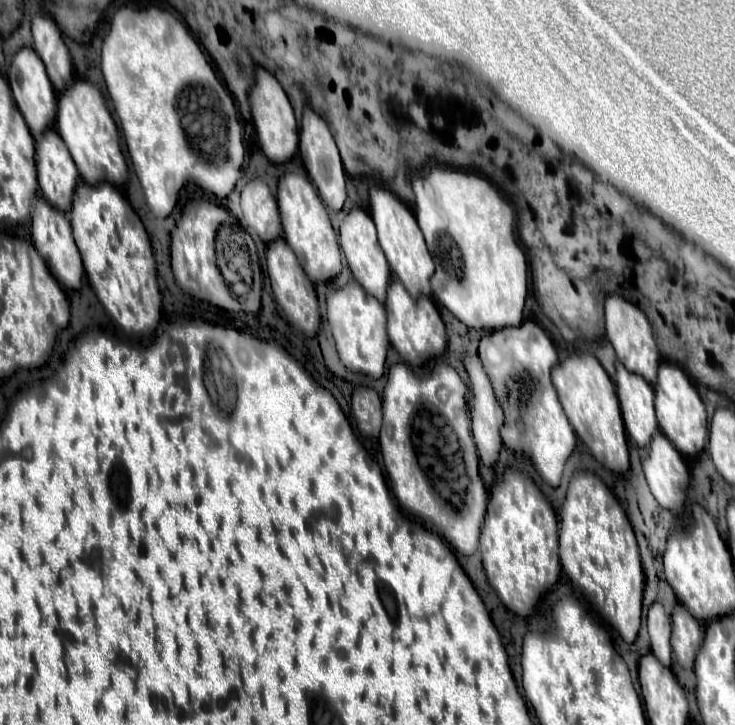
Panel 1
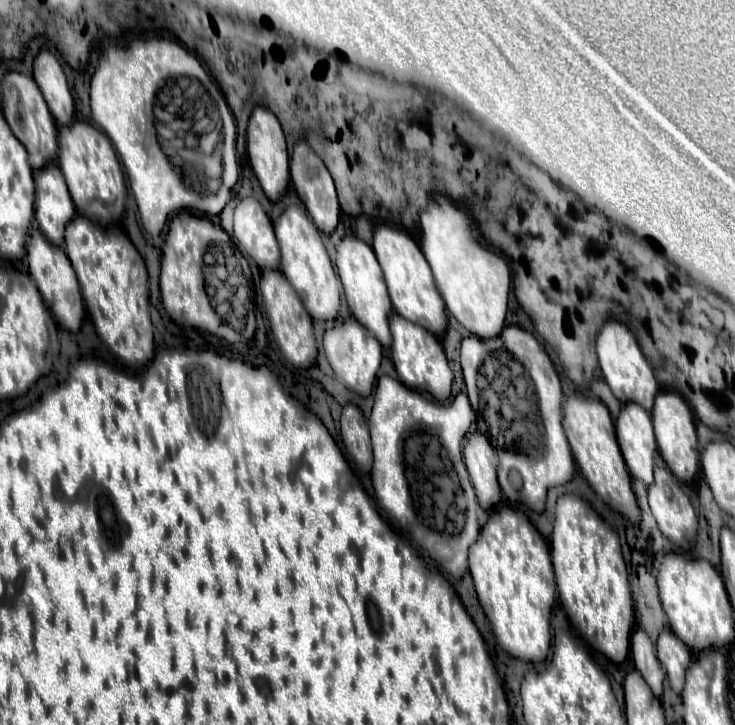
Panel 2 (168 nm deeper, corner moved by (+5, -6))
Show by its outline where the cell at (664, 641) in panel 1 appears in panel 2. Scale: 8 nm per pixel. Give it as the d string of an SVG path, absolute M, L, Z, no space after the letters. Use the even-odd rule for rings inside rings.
M637 628L633 632L631 656L633 656L635 668L641 672L645 682L651 686L653 694L661 696L665 672L663 672L663 668L659 664L659 658L655 656L655 644L653 644L651 636L647 636L647 632L643 628Z

